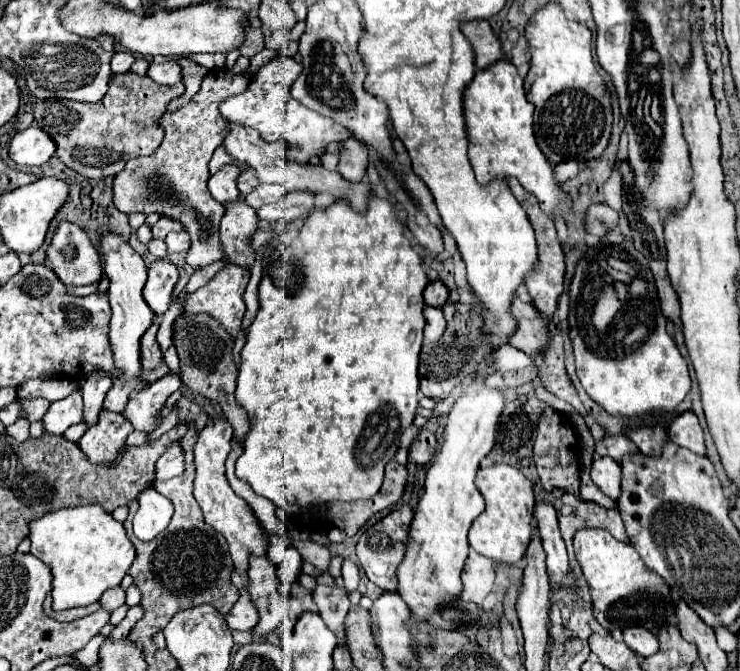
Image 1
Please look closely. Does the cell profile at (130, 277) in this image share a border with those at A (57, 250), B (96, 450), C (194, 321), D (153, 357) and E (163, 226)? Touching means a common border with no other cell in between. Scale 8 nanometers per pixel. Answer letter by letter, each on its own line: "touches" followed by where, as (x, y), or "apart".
A: touches (101, 260)
B: touches (112, 410)
C: apart
D: touches (140, 345)
E: apart

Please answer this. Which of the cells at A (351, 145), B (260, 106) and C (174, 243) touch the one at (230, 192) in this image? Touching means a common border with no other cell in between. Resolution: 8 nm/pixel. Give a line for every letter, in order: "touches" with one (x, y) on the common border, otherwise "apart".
A: apart
B: apart
C: apart

